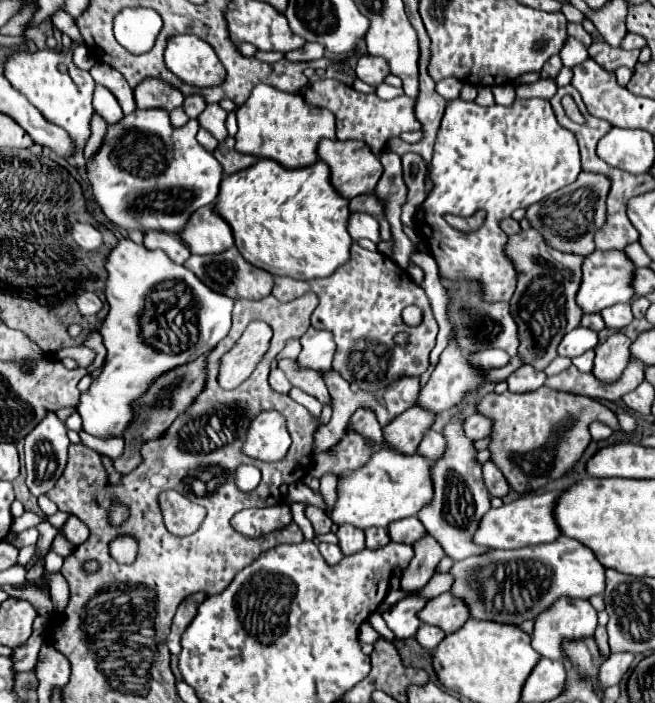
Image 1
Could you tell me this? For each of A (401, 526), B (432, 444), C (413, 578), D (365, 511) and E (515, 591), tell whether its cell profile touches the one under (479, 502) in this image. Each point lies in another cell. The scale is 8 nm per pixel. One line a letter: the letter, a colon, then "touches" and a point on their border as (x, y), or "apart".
A: touches (422, 523)
B: touches (445, 447)
C: touches (438, 543)
D: touches (432, 487)
E: touches (472, 556)

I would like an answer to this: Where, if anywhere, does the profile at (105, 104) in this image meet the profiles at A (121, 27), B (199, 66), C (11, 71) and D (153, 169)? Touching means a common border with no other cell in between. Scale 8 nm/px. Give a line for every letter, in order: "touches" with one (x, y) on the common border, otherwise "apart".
A: apart
B: apart
C: touches (91, 98)
D: touches (117, 122)

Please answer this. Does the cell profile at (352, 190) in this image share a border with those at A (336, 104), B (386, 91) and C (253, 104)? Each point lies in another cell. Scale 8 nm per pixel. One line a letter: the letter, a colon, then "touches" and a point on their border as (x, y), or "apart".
A: touches (359, 140)
B: apart
C: touches (319, 143)

